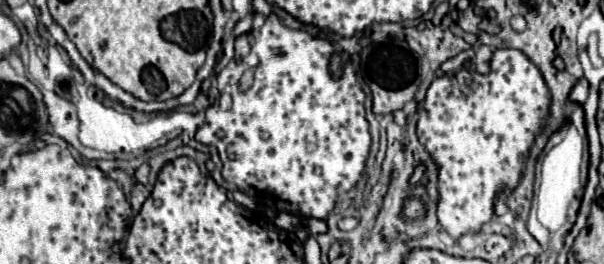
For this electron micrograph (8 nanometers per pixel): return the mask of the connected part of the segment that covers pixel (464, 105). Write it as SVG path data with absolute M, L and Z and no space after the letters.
M496 49L490 57L490 71L488 73L478 73L474 69L472 63L464 65L462 69L458 69L456 73L452 75L442 75L442 77L436 77L432 81L432 85L428 87L428 93L426 93L426 99L424 99L424 107L420 111L420 117L418 117L418 139L420 143L426 147L426 151L430 151L430 157L434 159L434 163L438 165L438 195L440 195L440 201L438 201L438 209L436 209L436 215L438 215L438 223L440 227L454 239L458 241L462 235L466 233L478 233L480 227L484 223L488 223L492 217L494 217L494 203L496 203L496 197L502 189L510 191L510 189L516 189L516 185L520 183L520 177L522 177L522 171L524 171L524 165L526 165L526 159L528 159L528 151L534 143L534 137L542 131L544 123L546 123L546 117L548 117L548 111L550 111L550 91L548 91L548 85L540 73L540 69L518 49Z

